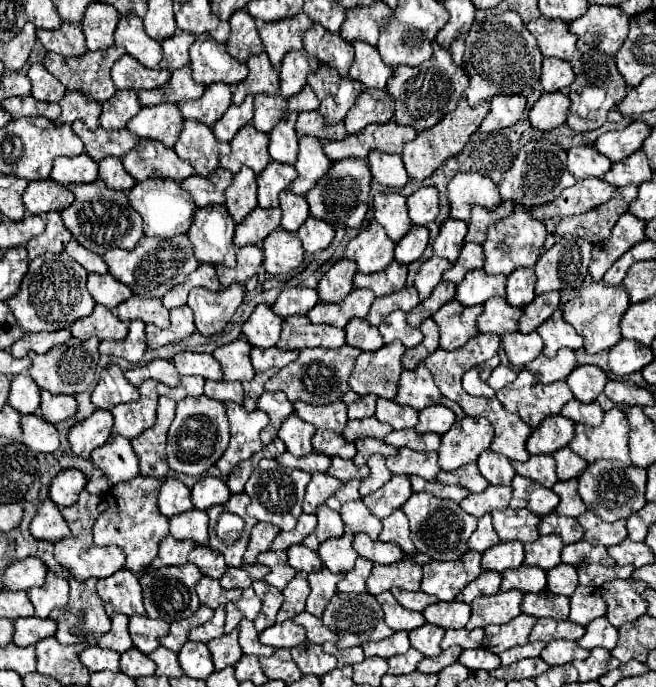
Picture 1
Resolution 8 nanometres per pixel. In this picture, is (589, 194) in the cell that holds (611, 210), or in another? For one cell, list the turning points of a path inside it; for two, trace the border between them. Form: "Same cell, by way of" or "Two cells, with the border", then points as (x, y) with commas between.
Two cells, with the border (562, 218), (583, 215), (595, 209), (598, 205), (606, 203), (612, 197), (615, 188)

